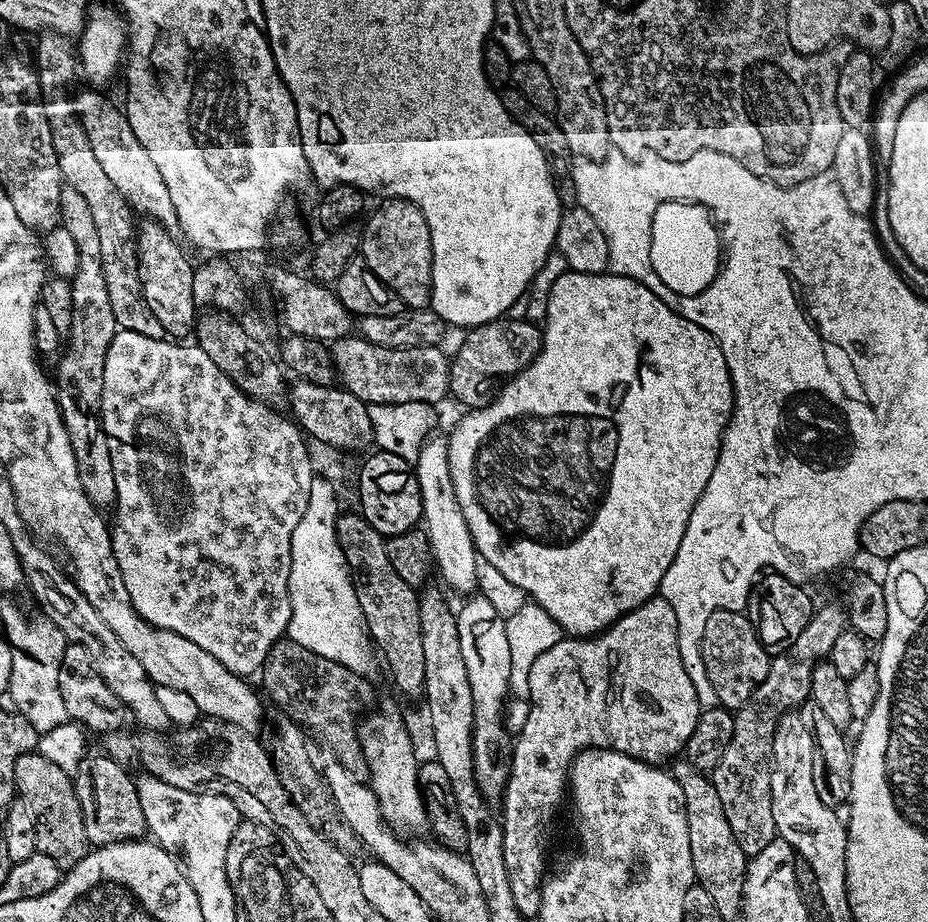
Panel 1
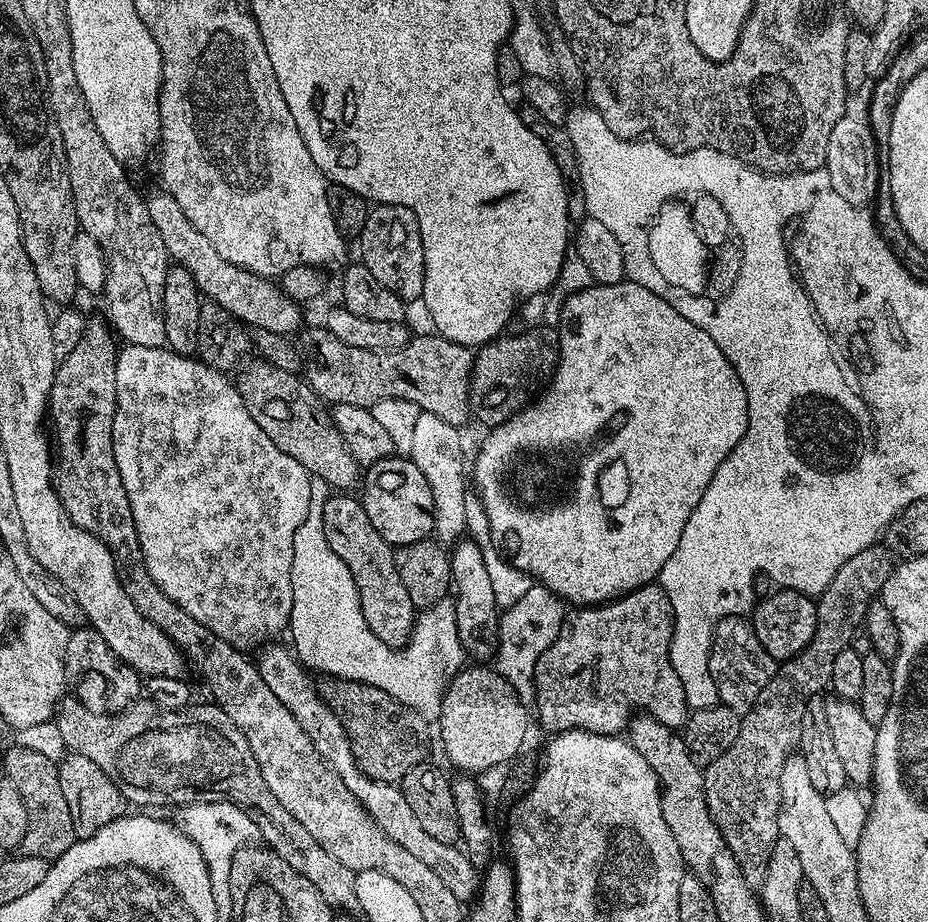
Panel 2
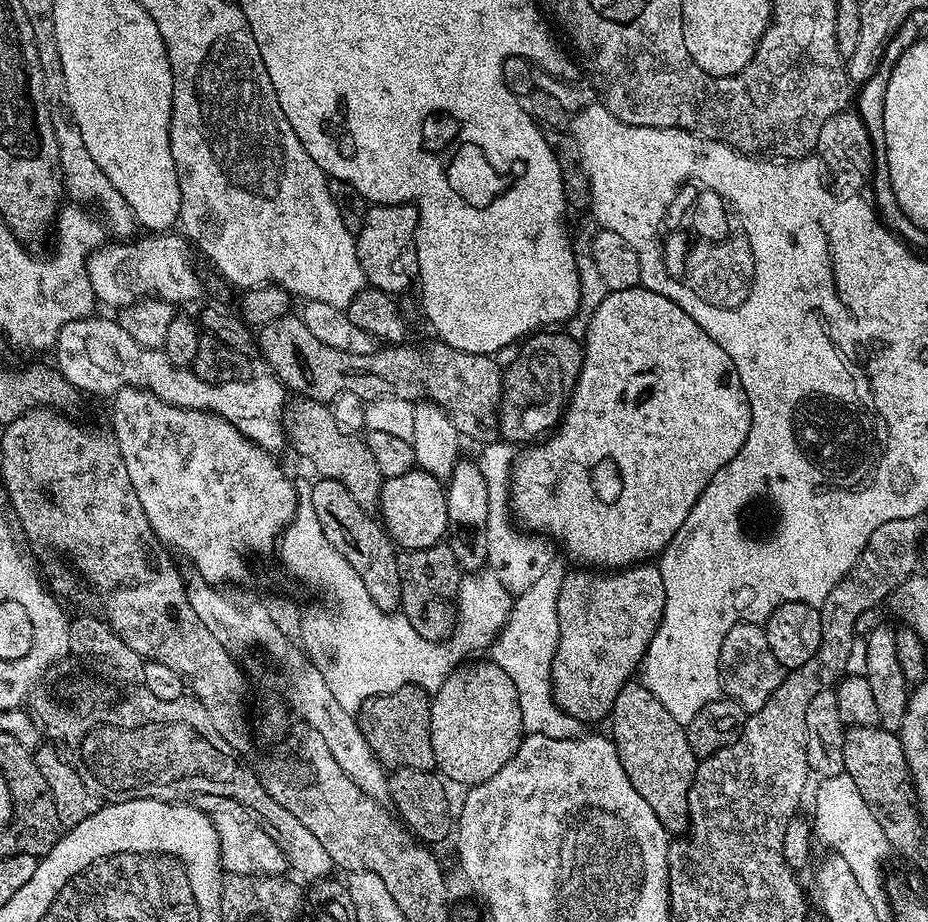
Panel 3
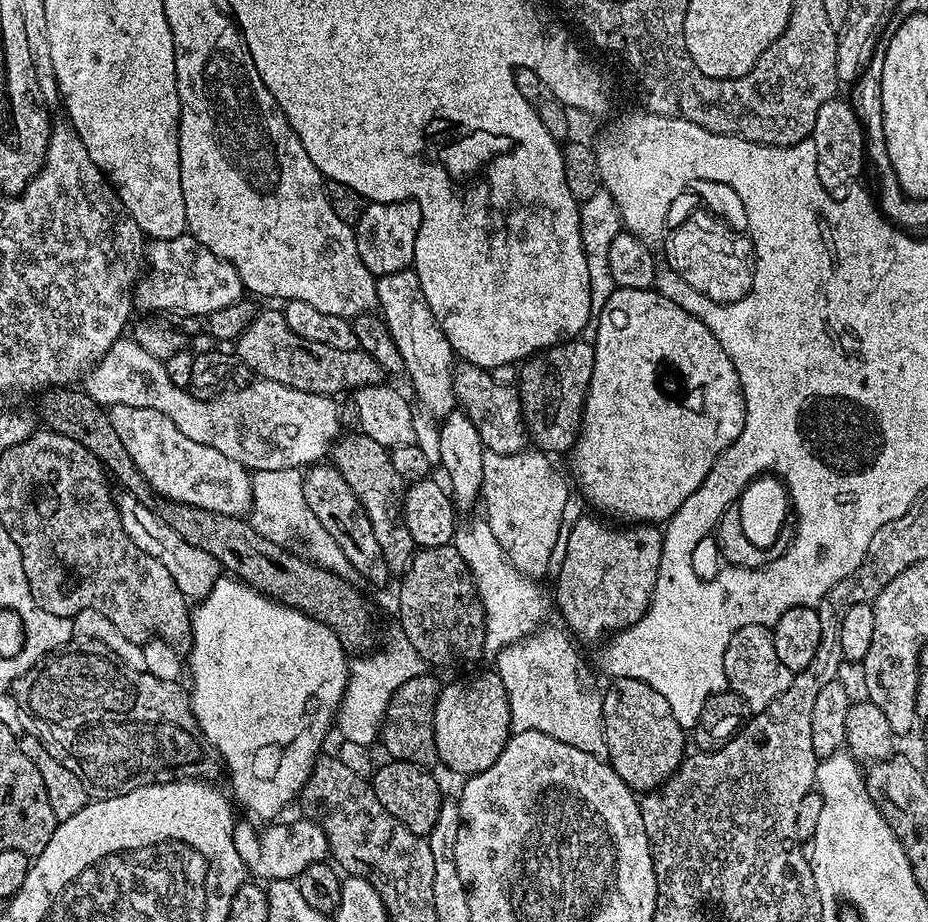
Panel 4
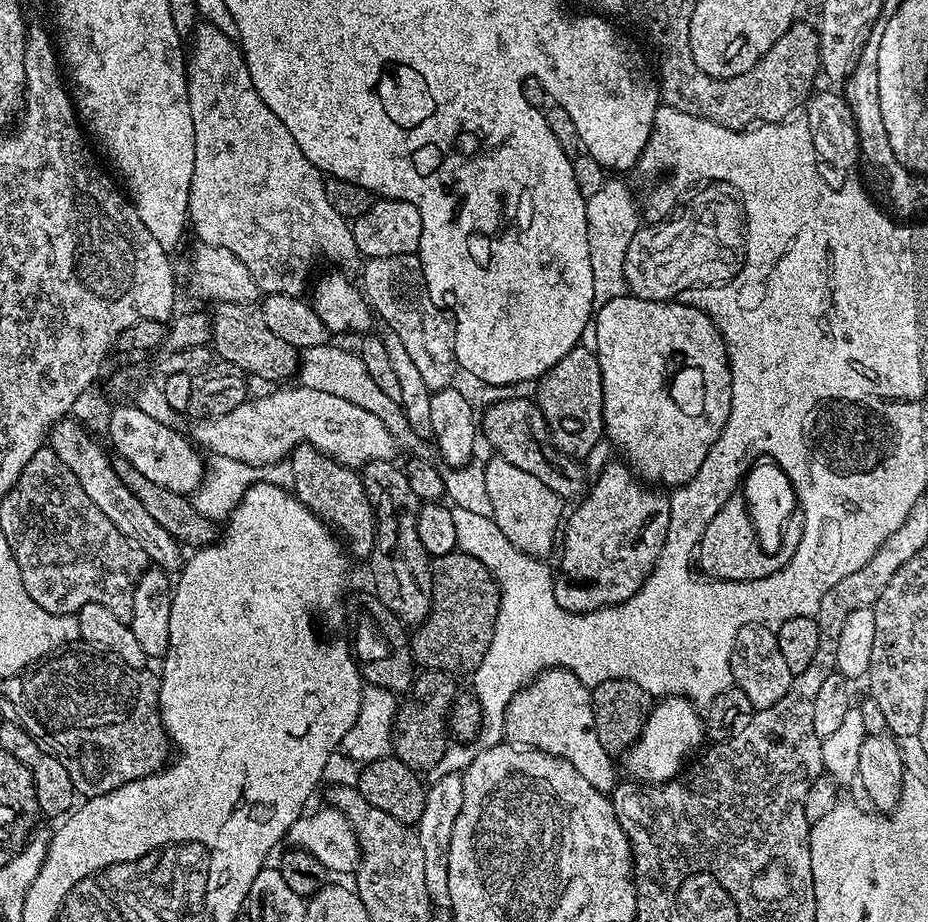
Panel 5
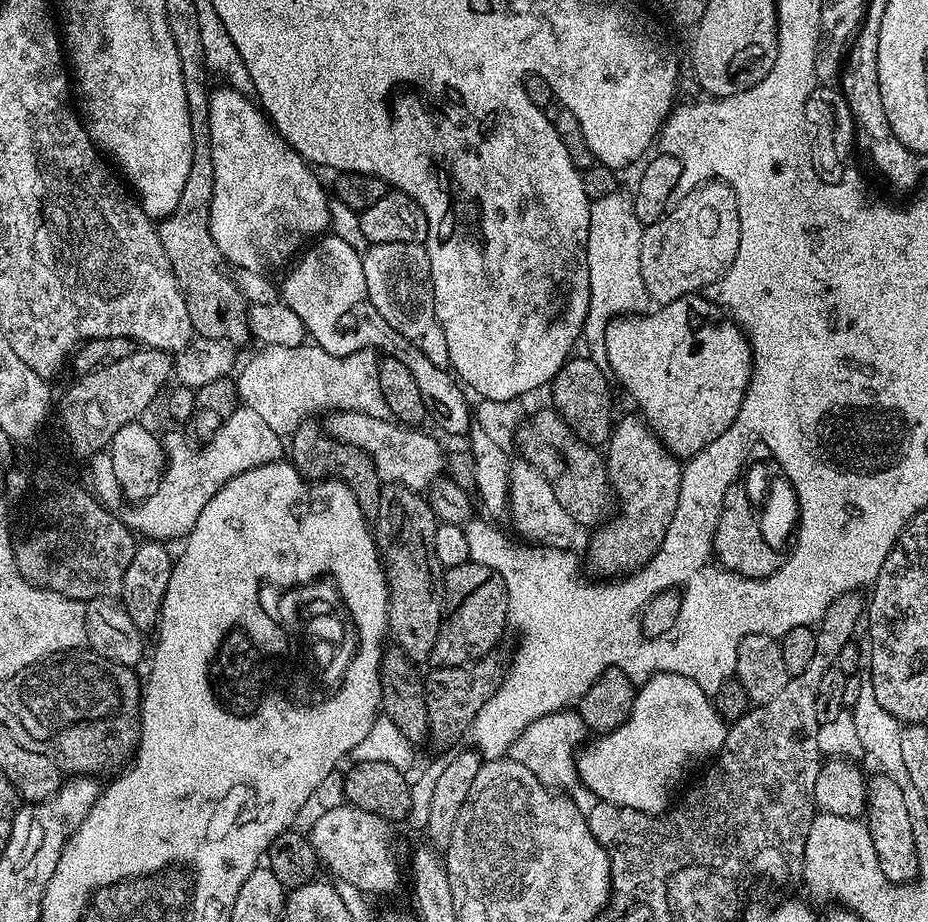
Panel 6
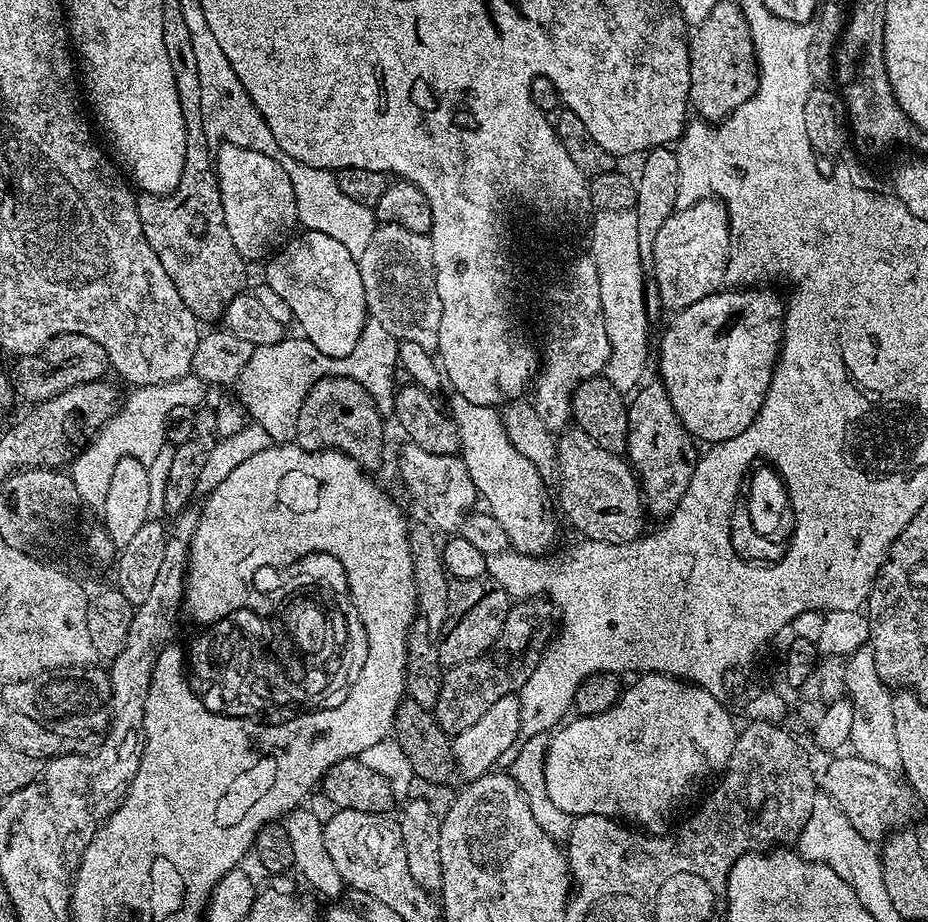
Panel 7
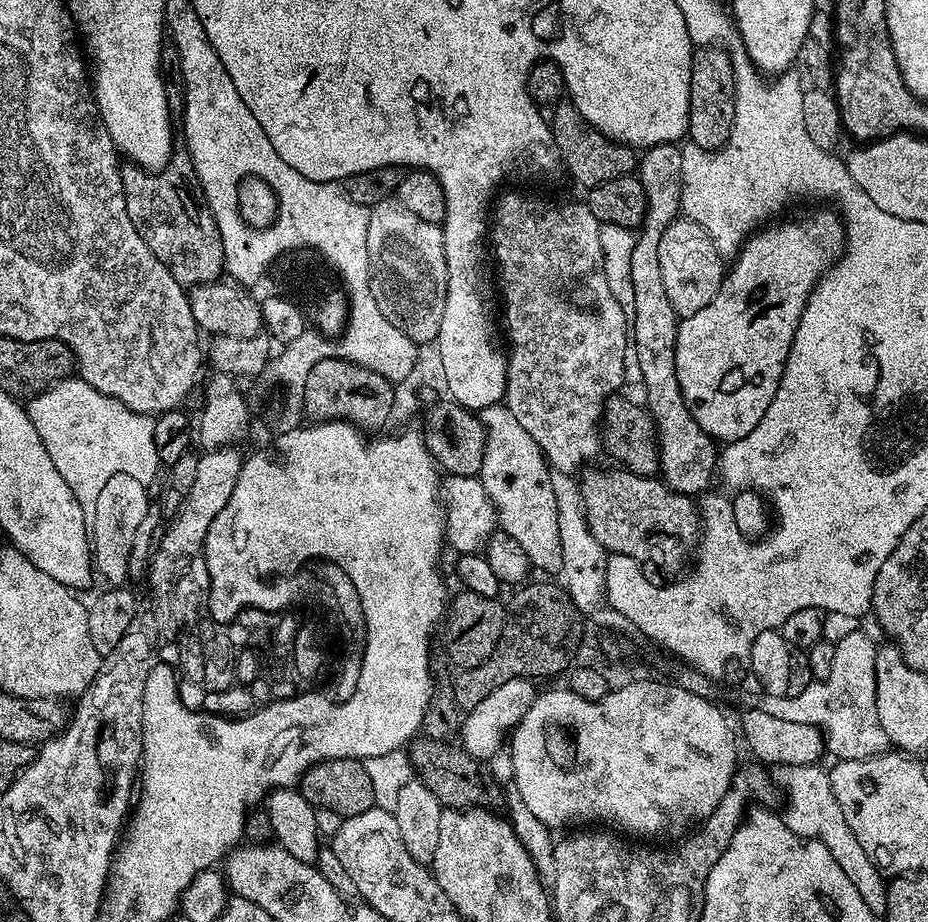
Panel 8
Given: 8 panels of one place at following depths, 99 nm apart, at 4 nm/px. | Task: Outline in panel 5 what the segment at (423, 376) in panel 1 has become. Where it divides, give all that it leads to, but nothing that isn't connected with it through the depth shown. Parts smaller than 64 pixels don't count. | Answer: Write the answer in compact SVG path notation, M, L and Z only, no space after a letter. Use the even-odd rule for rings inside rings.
M216 304L210 312L210 319L212 321L212 342L211 347L214 349L215 355L221 361L232 363L236 368L240 368L244 374L249 377L257 376L260 380L280 380L276 382L284 382L287 376L295 377L298 372L298 350L294 346L290 346L290 342L285 342L283 338L278 338L278 334L274 334L270 330L270 326L266 326L266 318L262 318L262 310L256 304ZM517 394L512 399L489 403L482 412L482 436L488 441L493 453L501 456L506 462L518 466L527 474L540 479L558 497L579 497L585 491L584 472L580 469L581 461L565 452L552 441L552 431L548 428L542 410L535 399L527 395Z

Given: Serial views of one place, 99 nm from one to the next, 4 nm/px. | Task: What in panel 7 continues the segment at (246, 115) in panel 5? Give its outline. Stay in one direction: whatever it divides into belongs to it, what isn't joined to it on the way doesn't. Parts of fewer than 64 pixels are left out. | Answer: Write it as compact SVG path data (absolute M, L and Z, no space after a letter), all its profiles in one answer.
M221 143L215 149L216 177L222 194L222 214L234 246L245 261L271 257L293 235L297 227L294 186L280 161L242 146Z

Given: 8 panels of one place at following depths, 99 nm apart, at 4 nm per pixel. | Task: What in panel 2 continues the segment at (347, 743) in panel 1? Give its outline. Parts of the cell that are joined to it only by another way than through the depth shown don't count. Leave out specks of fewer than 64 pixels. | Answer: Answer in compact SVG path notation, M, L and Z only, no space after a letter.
M328 678L323 682L325 684L318 688L319 695L341 720L362 774L378 782L396 784L414 766L425 763L430 724L422 714L390 698L390 694L378 690L378 686L339 678Z

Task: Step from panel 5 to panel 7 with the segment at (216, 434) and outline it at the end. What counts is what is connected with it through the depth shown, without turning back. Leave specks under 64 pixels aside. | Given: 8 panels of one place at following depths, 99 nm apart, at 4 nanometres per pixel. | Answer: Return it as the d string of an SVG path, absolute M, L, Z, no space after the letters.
M408 442L405 445L404 457L400 460L400 480L405 490L429 516L427 519L433 529L441 528L444 534L455 533L465 516L473 511L475 504L472 503L478 500L473 469L459 455L430 454L430 450L422 450L417 444Z

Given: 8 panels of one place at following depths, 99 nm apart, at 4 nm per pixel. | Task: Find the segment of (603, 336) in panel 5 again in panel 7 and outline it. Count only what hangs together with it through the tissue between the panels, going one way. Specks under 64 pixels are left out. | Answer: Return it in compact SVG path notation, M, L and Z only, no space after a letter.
M760 286L755 290L721 290L712 292L706 298L679 309L673 315L676 317L669 322L668 329L665 330L664 337L660 340L660 372L658 372L658 378L664 383L664 389L672 403L672 409L678 414L682 426L697 441L705 440L705 445L721 444L730 438L738 438L738 434L742 434L742 430L746 430L746 426L750 426L750 422L754 420L764 401L764 395L772 377L772 367L776 365L776 358L780 352L780 339L784 336L785 301L782 299L781 293L779 296L778 293L771 292L768 288L771 287Z

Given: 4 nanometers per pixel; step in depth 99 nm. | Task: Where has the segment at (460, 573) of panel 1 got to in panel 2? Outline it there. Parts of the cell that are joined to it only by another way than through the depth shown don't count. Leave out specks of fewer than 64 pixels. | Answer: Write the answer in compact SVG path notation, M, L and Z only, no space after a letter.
M421 412L418 418L418 423L414 426L414 442L410 445L410 459L416 463L418 470L422 470L422 475L425 476L426 482L430 482L430 494L434 494L434 536L439 543L445 546L455 545L456 541L465 535L464 532L468 528L468 488L470 492L470 480L466 475L466 464L464 468L464 444L460 441L461 429L457 425L450 422L442 422L442 418L438 418L429 412Z

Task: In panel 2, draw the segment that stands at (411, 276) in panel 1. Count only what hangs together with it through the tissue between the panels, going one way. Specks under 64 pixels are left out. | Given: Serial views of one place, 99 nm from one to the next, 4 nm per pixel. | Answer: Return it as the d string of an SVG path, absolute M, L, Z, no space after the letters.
M378 204L369 211L366 226L362 226L362 234L358 237L360 244L359 259L368 267L370 274L386 290L398 294L405 302L419 301L424 295L424 251L422 250L422 234L418 226L418 218L406 206L397 204Z

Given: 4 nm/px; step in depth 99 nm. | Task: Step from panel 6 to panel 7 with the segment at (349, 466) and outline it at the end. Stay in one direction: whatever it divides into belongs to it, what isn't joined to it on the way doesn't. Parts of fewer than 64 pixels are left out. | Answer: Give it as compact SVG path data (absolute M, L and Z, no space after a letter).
M327 376L311 388L298 410L294 443L307 452L341 452L365 472L376 474L384 456L384 420L361 384L345 376Z

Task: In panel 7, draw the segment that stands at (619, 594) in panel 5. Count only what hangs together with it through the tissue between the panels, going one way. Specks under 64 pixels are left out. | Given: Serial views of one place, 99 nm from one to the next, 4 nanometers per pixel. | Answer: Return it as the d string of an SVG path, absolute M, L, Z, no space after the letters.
M659 378L649 384L639 385L640 393L627 401L628 446L626 459L632 465L640 481L645 509L652 517L667 518L677 508L682 495L690 484L698 459L695 439L682 426L678 414L672 409L670 398Z

